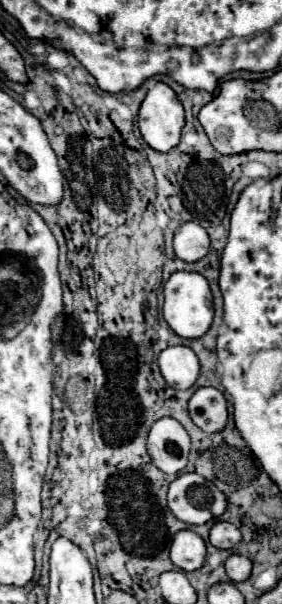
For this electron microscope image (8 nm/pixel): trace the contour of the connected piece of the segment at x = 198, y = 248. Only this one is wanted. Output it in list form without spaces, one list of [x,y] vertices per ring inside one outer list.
[[[185,222],[175,232],[173,248],[177,258],[185,262],[197,262],[209,252],[209,236],[197,222]]]

